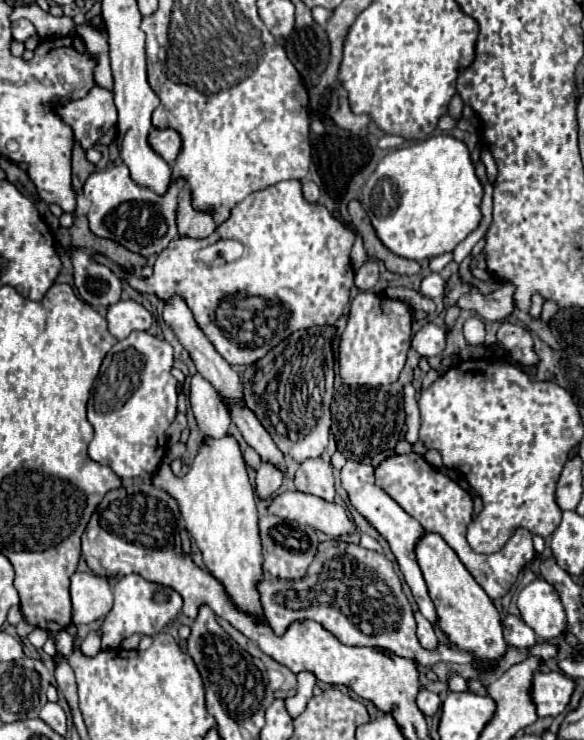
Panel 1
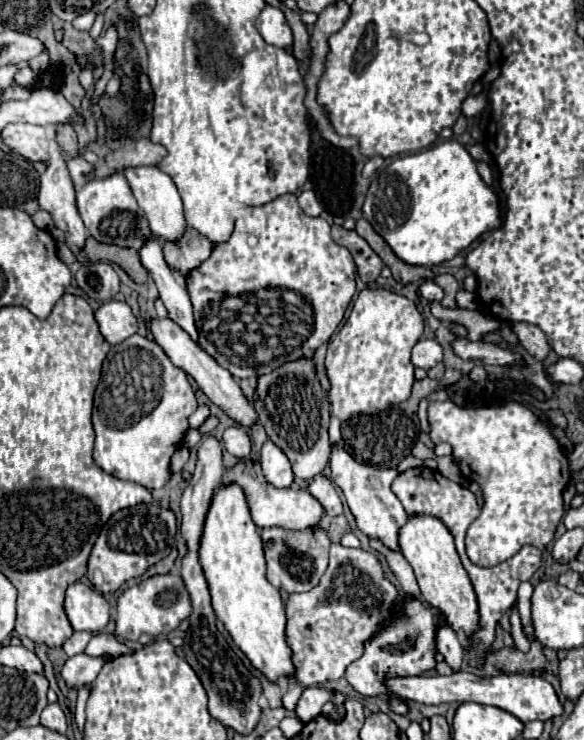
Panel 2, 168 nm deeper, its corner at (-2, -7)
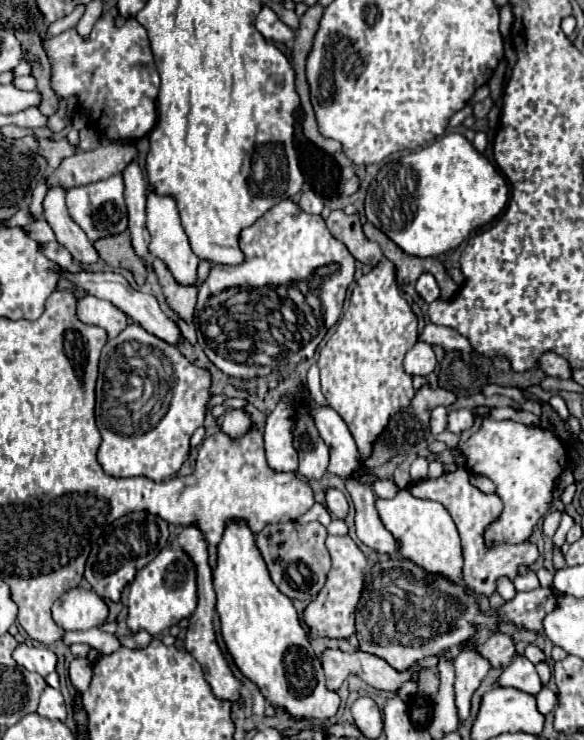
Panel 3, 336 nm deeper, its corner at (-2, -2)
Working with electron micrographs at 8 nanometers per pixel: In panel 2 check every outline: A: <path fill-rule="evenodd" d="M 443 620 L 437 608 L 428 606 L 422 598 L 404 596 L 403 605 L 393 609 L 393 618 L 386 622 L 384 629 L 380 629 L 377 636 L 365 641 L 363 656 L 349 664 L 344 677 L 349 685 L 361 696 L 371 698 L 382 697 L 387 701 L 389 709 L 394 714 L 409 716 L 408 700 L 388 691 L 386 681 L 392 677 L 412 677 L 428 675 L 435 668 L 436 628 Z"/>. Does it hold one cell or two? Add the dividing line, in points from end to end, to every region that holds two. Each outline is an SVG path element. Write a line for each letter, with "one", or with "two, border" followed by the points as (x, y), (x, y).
A: one

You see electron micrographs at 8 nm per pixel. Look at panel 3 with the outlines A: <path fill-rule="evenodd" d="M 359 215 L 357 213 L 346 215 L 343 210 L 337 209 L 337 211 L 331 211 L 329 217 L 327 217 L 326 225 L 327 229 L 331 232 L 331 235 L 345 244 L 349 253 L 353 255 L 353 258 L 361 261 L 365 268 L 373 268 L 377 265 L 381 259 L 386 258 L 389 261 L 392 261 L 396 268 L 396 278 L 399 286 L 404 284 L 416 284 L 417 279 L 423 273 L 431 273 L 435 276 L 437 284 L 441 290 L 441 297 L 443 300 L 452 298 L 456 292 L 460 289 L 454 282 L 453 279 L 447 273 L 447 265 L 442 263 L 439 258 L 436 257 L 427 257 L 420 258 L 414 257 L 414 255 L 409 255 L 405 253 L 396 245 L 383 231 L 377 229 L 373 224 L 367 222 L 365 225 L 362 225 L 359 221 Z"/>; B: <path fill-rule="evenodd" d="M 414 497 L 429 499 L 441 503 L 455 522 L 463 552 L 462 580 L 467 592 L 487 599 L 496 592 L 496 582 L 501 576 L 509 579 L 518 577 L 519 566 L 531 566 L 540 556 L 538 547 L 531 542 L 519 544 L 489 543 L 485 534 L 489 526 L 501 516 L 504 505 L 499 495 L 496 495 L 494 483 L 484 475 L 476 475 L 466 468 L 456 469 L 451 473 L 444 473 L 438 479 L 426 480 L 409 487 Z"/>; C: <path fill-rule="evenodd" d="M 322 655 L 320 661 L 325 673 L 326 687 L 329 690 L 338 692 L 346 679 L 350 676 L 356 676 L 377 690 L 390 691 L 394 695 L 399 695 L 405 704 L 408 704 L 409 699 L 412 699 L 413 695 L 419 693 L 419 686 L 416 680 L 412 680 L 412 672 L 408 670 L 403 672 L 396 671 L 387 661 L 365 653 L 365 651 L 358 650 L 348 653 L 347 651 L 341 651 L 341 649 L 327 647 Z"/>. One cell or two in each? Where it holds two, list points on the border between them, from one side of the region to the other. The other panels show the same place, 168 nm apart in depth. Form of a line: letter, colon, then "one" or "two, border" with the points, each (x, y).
A: two, border (362, 225), (364, 234), (378, 244), (384, 257)
B: two, border (468, 472), (468, 480), (476, 488), (486, 493), (495, 494)
C: one

